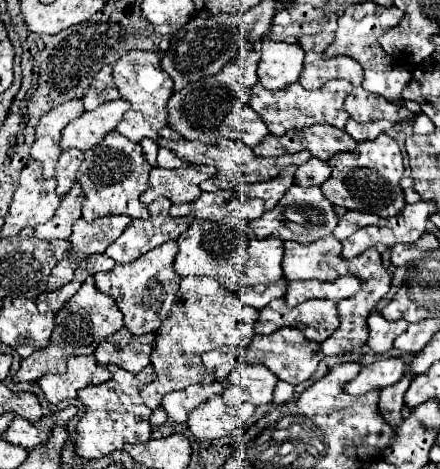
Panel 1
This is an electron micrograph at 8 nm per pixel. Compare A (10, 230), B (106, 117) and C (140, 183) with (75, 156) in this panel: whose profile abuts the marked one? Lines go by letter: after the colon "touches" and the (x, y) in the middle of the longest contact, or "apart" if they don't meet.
A: touches (55, 187)
B: touches (73, 148)
C: touches (79, 166)

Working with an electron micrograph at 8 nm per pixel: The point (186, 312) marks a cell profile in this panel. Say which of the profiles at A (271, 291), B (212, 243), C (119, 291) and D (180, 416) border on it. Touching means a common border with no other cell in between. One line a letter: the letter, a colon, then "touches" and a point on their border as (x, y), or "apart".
A: touches (245, 302)
B: touches (211, 278)
C: touches (172, 305)
D: touches (184, 388)

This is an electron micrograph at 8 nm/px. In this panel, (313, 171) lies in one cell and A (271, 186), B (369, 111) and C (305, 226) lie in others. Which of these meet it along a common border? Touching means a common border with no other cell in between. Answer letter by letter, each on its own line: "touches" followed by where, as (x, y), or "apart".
A: touches (294, 175)
B: apart
C: touches (306, 186)

